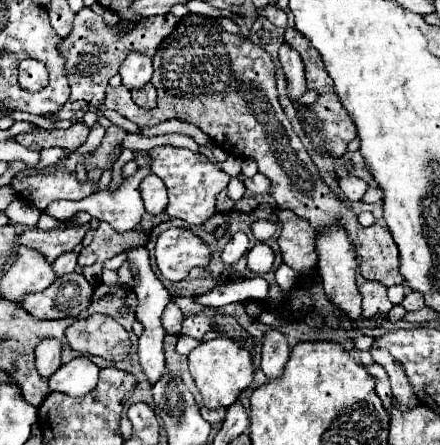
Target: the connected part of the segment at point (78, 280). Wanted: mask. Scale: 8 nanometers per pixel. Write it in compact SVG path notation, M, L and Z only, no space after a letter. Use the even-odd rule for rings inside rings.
M68 273L58 277L42 293L28 295L22 301L22 307L40 319L60 319L60 317L78 317L92 301L92 285L80 273Z

